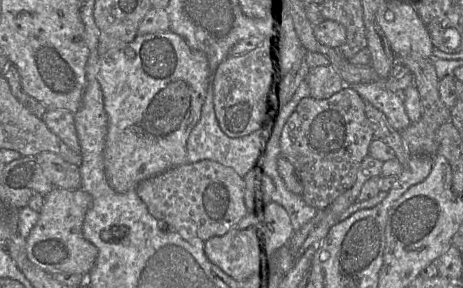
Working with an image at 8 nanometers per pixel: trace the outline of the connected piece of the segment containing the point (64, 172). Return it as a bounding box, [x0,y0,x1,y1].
[36,152,81,190]

